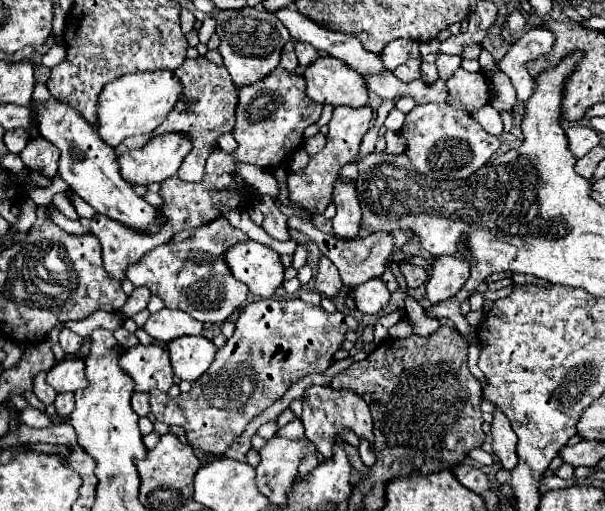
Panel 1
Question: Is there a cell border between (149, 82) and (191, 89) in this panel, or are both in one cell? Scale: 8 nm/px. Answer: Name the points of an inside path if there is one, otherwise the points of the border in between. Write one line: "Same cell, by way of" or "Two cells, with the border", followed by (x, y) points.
Two cells, with the border (168, 113), (170, 113), (171, 108), (174, 108), (175, 102), (178, 100), (179, 94), (181, 94), (181, 85), (174, 72)

